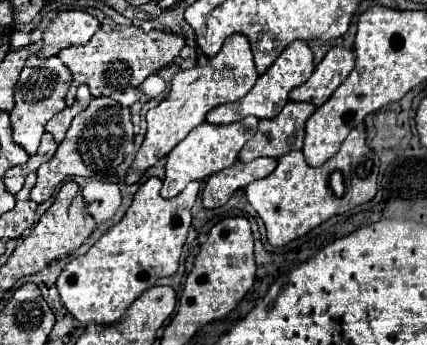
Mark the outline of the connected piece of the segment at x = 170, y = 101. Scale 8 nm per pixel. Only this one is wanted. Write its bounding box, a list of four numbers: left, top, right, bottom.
[125,34,259,184]

